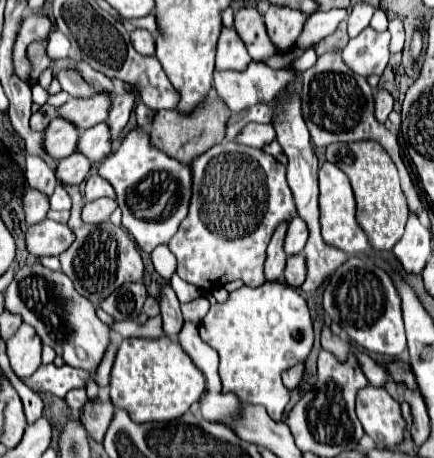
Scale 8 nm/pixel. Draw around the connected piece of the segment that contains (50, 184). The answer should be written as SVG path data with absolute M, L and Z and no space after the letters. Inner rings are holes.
M35 155L27 157L27 183L31 189L43 191L43 195L47 195L47 197L51 197L53 189L57 187L51 167L47 167L47 163Z

